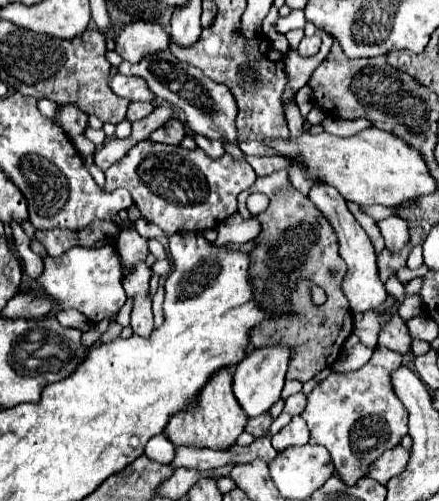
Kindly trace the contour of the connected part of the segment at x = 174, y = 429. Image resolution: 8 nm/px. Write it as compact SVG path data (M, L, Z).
M216 372L212 382L204 386L200 392L200 408L196 412L184 412L174 416L166 426L166 438L174 446L194 446L194 448L212 448L212 450L226 450L236 444L238 436L244 432L248 418L244 410L240 410L236 398L232 396L232 372Z

